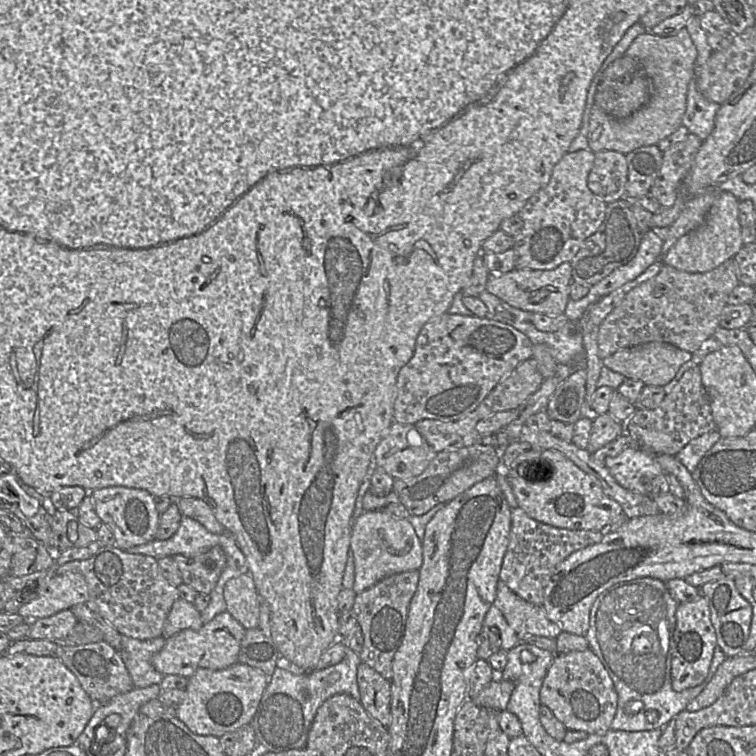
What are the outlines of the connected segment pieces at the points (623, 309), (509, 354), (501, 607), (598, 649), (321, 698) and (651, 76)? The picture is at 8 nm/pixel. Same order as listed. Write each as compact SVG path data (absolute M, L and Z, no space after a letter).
M734 258L705 273L688 273L663 265L655 277L632 289L601 323L601 360L621 349L649 342L668 343L693 354L720 326L722 310L738 285L738 264Z
M443 313L420 330L414 354L397 375L397 395L393 420L413 424L424 419L443 422L457 421L473 412L491 390L521 362L532 358L534 344L520 331L497 320Z
M503 581L497 584L497 595L488 610L484 621L484 630L496 629L501 639L501 650L509 651L511 648L524 643L528 636L543 636L557 638L562 629L548 619L544 609L525 601L515 594Z
M652 577L619 582L595 600L584 637L613 680L618 695L611 730L634 732L665 727L705 689L727 658L717 645L706 679L698 686L680 692L673 689L671 656L678 605L666 582Z
M347 646L345 657L339 663L310 672L299 672L283 658L277 659L277 667L268 678L257 712L250 722L256 734L256 753L304 748L318 708L331 696L345 693L360 701L357 683L360 663L360 655Z
M687 28L672 36L659 36L651 31L639 35L627 49L626 56L639 63L651 83L649 101L626 119L607 115L596 104L590 113L588 144L592 152L616 151L627 155L644 146L657 145L681 125L687 107L690 80L696 75L697 48Z

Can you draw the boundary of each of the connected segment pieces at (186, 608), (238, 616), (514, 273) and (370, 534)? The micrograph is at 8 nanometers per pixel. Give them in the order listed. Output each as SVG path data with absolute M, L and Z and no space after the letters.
M178 598L169 611L161 636L167 639L183 629L199 630L202 625L201 613L194 604Z
M249 573L230 579L224 586L226 611L244 629L257 626L260 614L259 594Z
M565 262L552 270L514 269L504 274L490 275L486 290L512 307L550 316L564 314L570 299L572 268L570 262Z
M379 510L363 511L354 519L349 549L353 552L354 560L354 583L351 589L356 594L390 575L419 570L423 563L422 542L409 521Z

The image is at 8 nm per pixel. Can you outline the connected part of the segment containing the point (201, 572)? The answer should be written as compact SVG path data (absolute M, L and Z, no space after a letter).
M220 546L186 557L172 556L180 571L183 583L198 593L210 594L226 566L226 556Z

